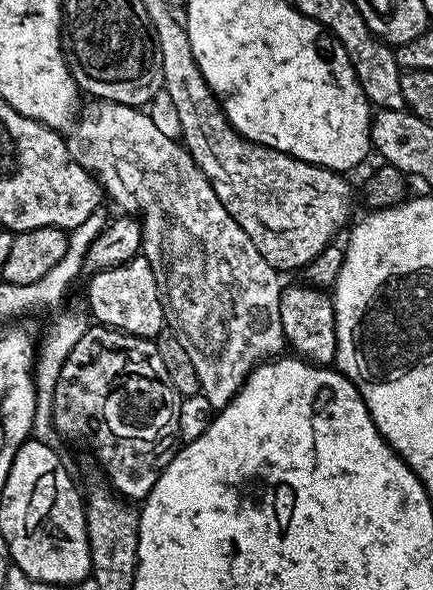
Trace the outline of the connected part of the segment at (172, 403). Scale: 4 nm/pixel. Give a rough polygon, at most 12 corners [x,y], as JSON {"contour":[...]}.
{"contour":[[84,327],[53,394],[142,502],[175,457],[180,395],[159,345]]}

